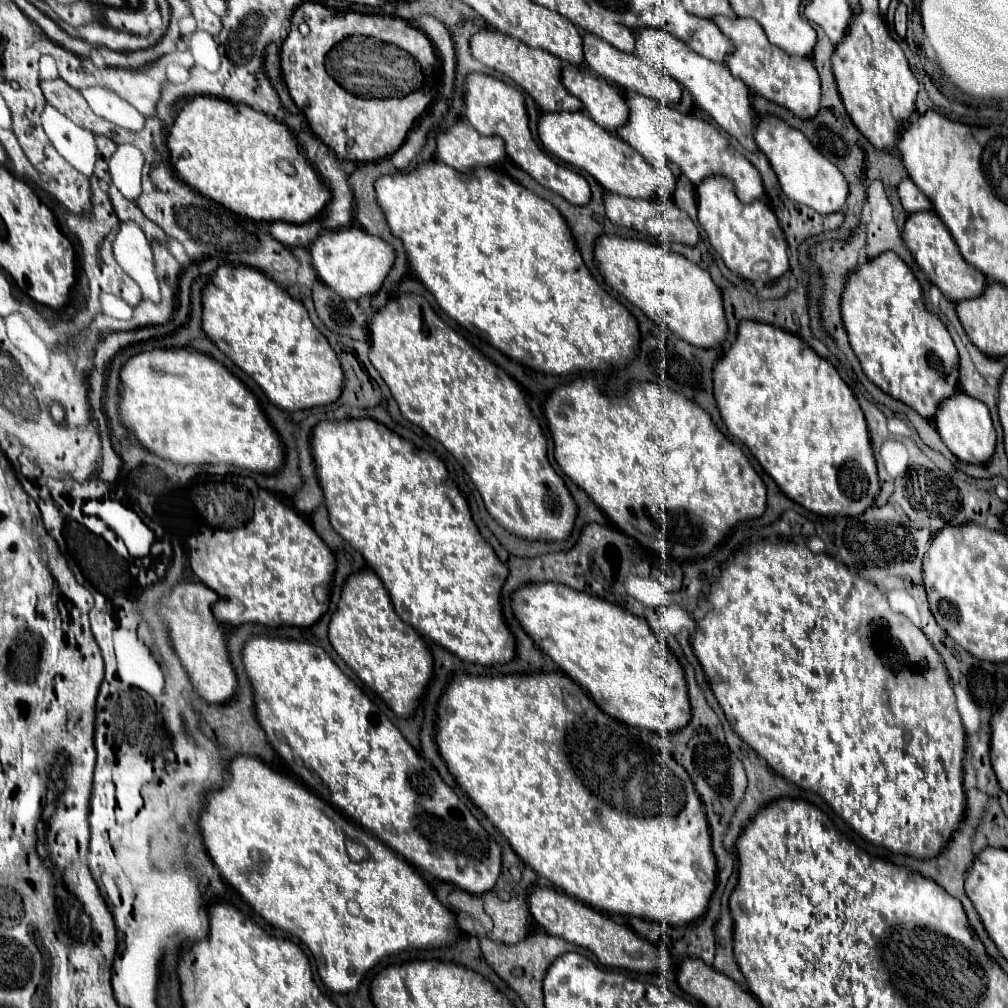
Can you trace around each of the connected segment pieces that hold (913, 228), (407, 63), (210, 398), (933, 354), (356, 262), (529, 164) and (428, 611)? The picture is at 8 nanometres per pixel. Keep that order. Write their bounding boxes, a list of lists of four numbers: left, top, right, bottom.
[[903,211,985,303],[279,1,439,163],[119,349,283,473],[841,253,959,419],[309,227,395,301],[465,73,591,205],[311,419,515,665]]

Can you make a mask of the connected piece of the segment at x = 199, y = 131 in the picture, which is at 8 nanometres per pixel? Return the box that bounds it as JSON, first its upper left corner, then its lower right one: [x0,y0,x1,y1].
[165,95,329,223]

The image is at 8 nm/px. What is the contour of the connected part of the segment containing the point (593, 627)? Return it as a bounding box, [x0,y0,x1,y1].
[513,583,691,735]

